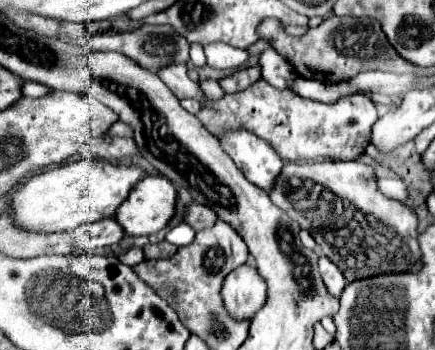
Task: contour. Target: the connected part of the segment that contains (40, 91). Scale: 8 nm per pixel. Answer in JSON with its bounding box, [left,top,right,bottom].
[21,82,49,98]

